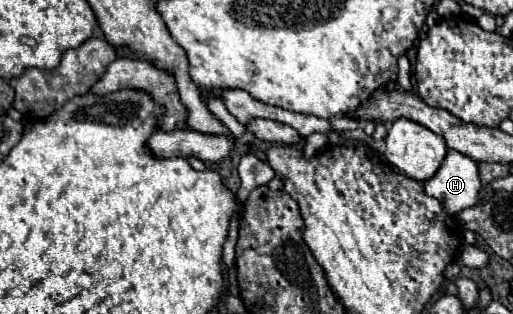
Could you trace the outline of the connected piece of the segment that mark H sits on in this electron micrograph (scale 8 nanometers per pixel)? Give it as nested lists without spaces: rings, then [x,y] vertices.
[[[448,150],[438,172],[424,182],[424,192],[440,200],[450,214],[458,214],[464,208],[478,204],[478,190],[482,182],[472,158]]]

